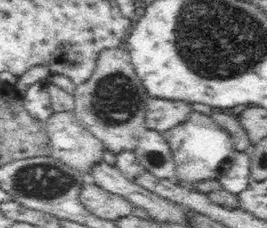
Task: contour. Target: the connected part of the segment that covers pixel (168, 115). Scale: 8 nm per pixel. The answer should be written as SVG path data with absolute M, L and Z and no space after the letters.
M148 98L145 125L148 129L162 133L186 121L188 114L190 114L190 104L186 102Z

